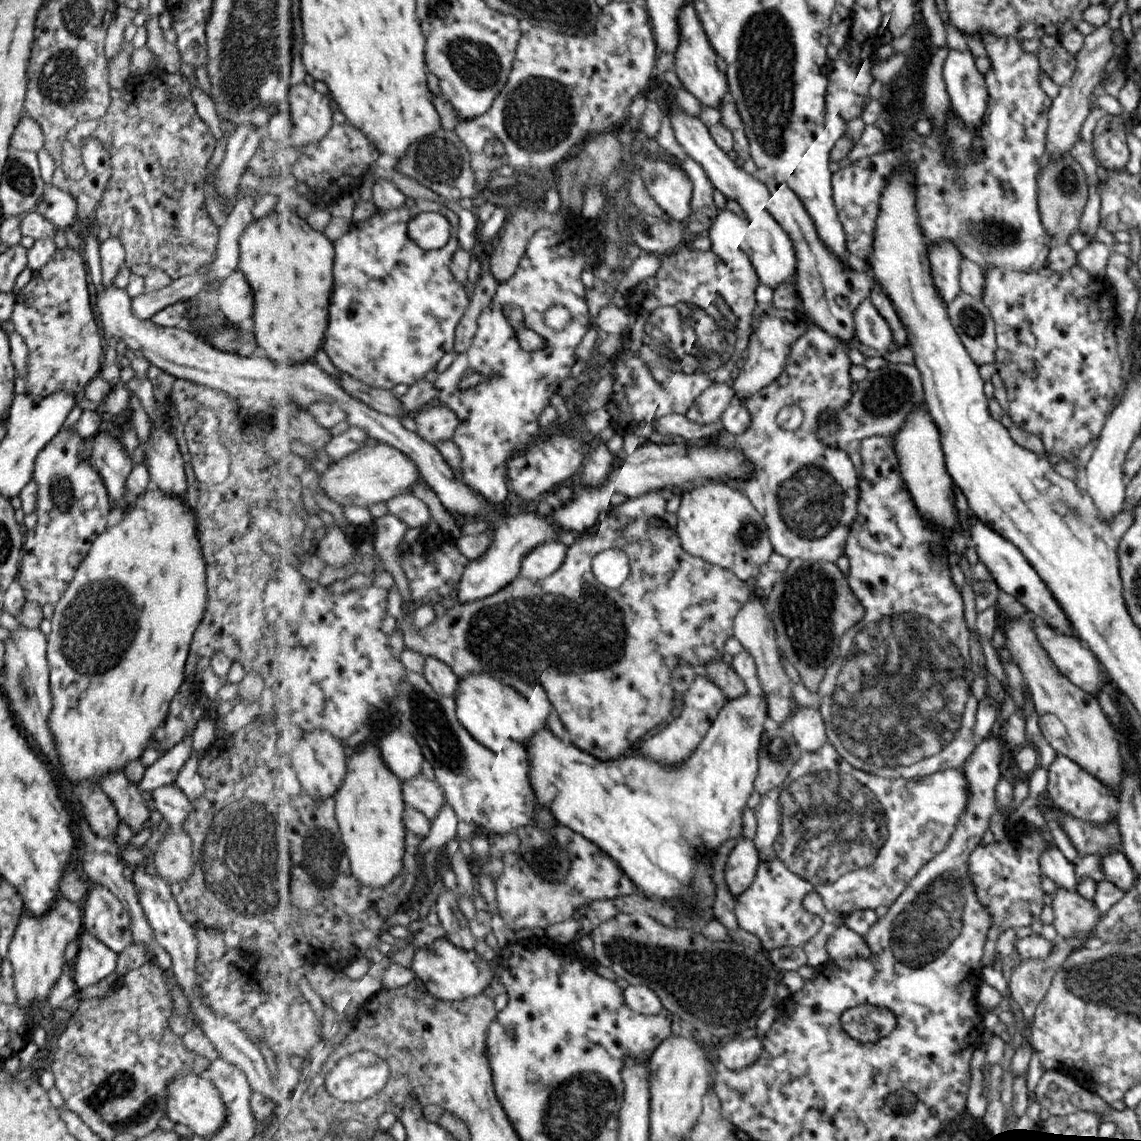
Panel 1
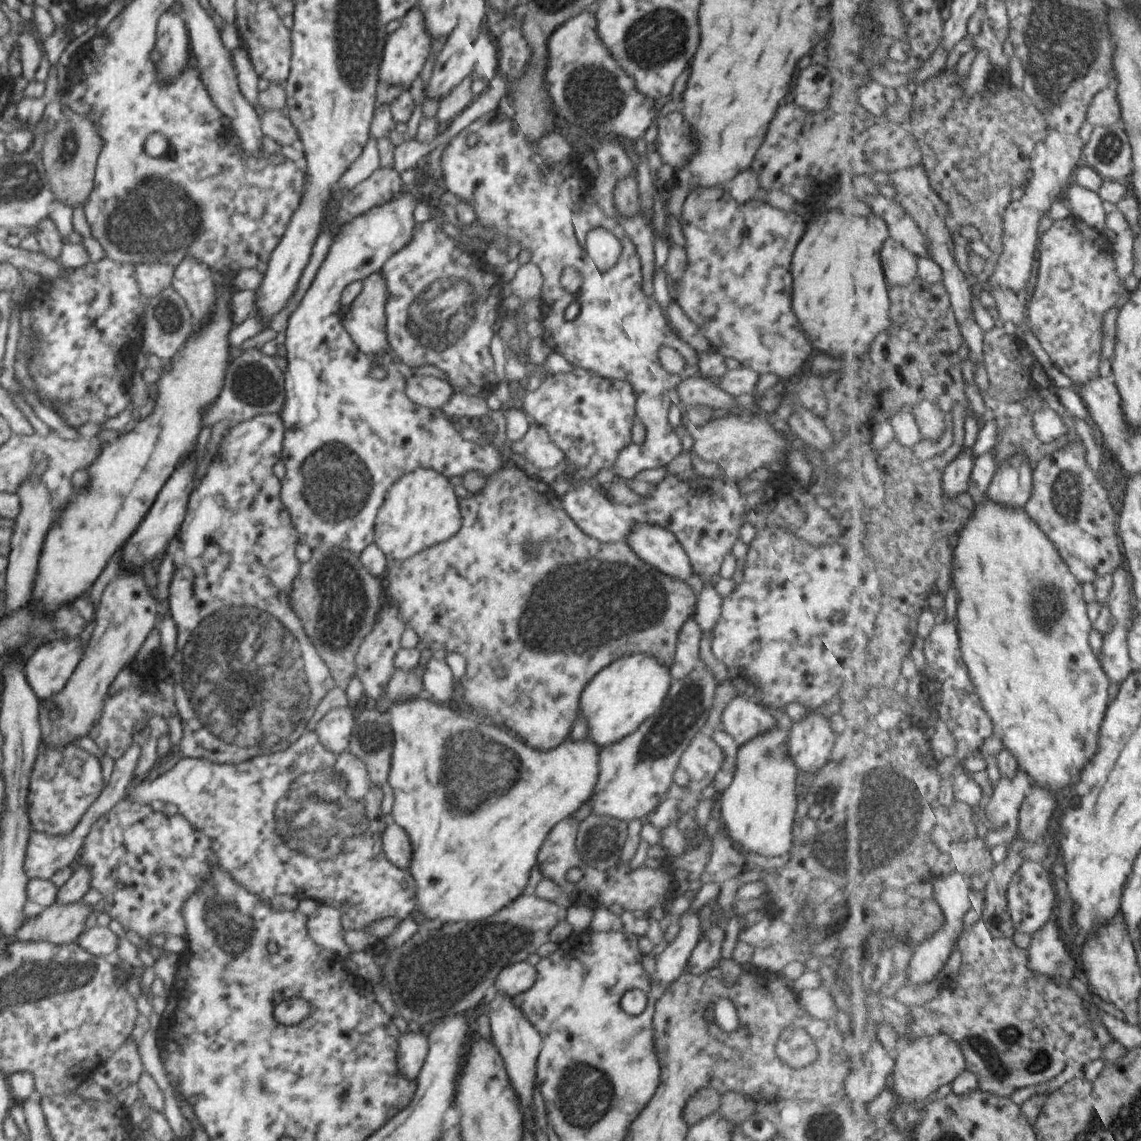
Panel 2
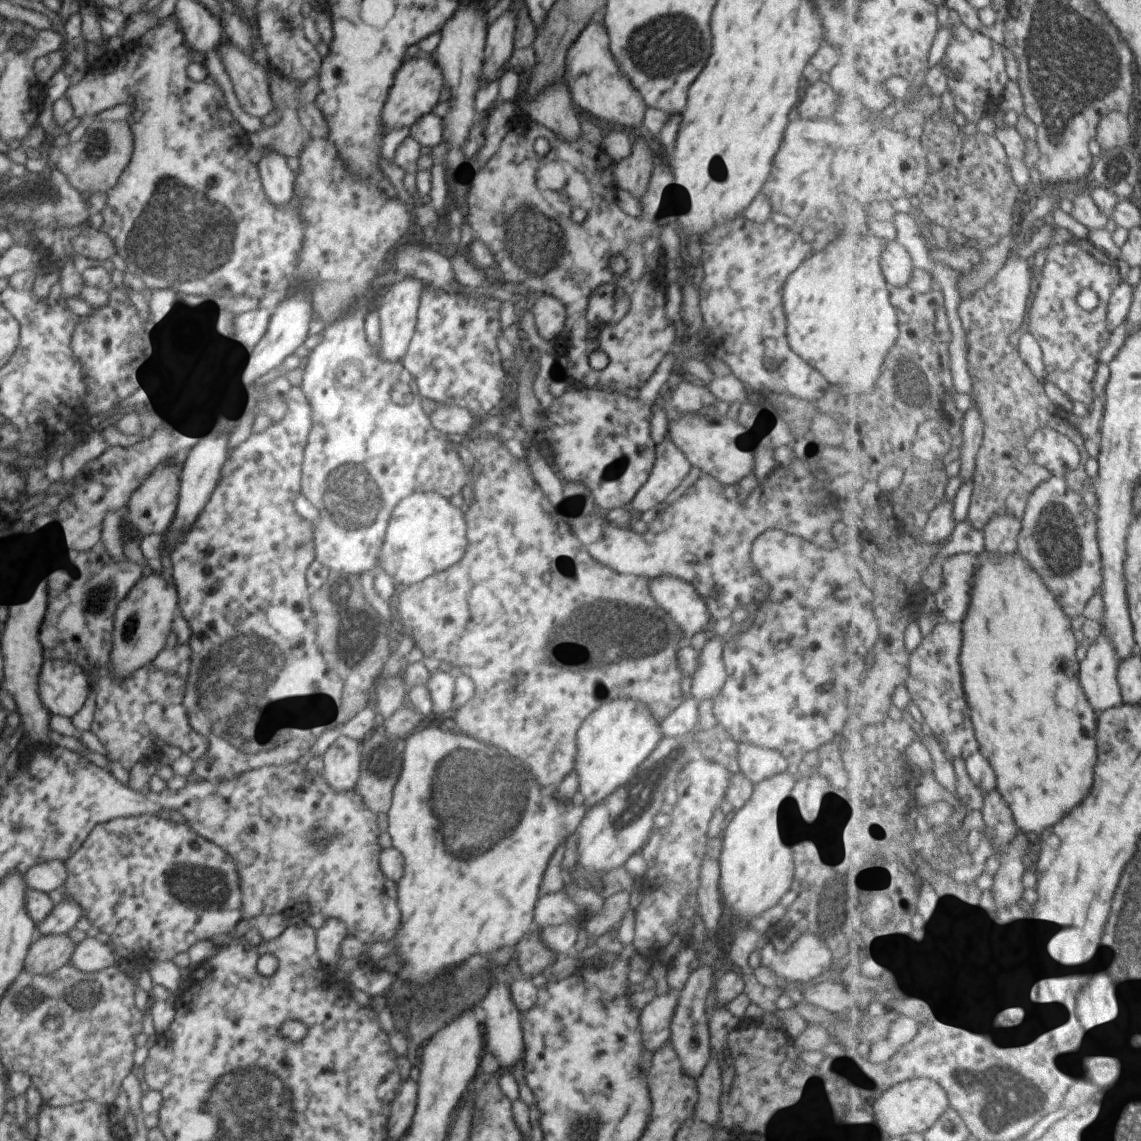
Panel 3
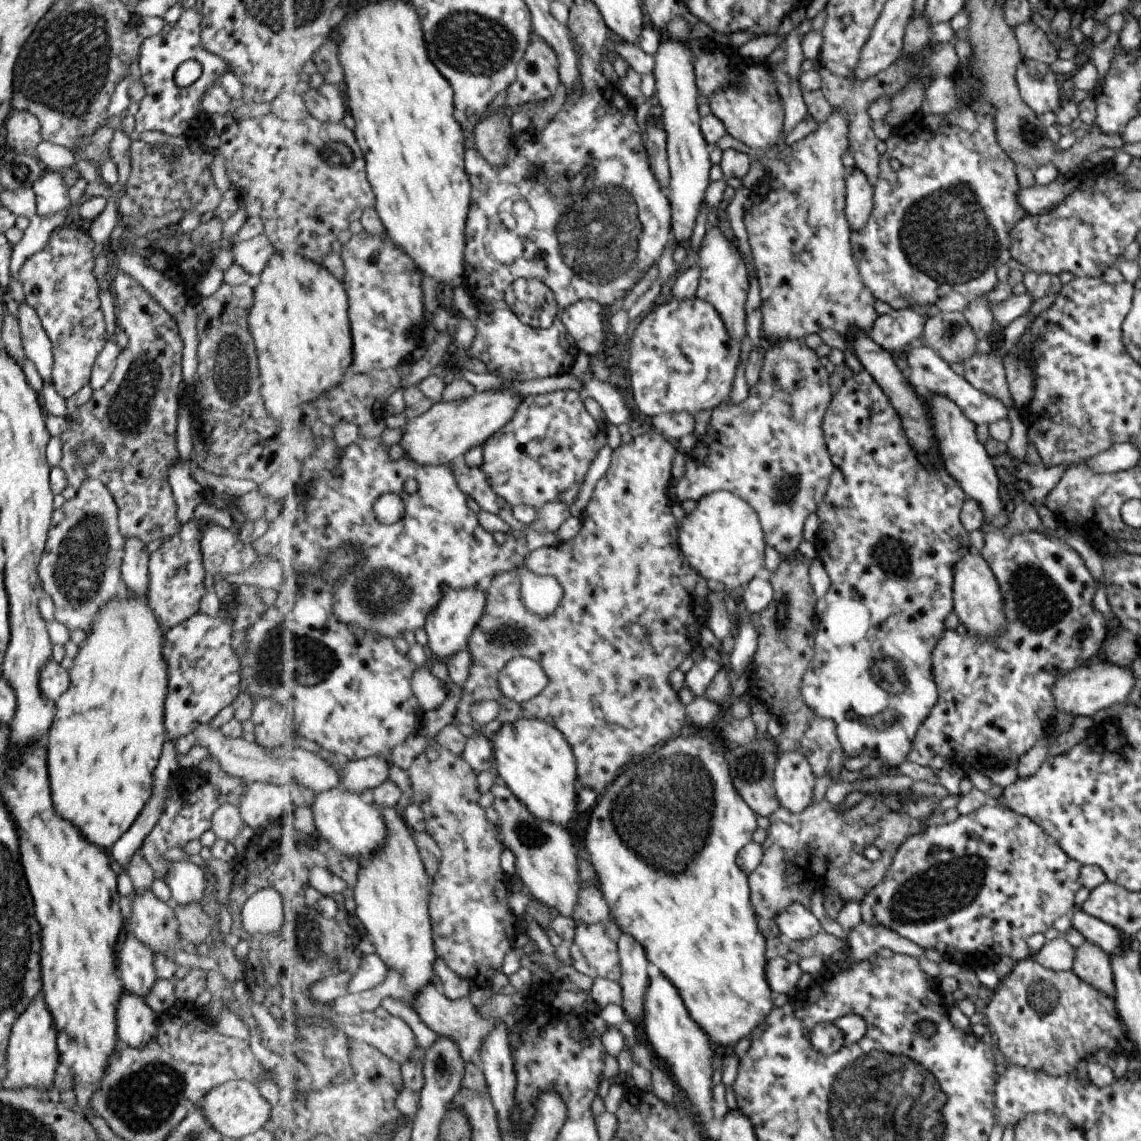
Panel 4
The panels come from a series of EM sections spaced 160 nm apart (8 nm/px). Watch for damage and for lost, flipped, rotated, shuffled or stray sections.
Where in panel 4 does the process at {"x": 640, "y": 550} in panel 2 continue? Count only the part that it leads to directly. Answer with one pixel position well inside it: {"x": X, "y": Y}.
{"x": 450, "y": 626}

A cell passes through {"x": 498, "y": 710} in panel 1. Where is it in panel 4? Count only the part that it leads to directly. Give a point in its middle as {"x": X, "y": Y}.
{"x": 538, "y": 762}

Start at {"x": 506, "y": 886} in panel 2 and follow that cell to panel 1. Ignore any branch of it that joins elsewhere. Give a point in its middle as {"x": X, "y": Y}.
{"x": 652, "y": 820}

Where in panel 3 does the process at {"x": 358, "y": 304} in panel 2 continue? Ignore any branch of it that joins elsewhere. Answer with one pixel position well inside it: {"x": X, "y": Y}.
{"x": 396, "y": 312}

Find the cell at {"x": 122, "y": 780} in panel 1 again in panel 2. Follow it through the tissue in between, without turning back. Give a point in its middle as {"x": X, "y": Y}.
{"x": 1002, "y": 809}

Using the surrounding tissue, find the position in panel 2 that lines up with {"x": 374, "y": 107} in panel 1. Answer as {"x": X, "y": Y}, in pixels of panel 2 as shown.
{"x": 753, "y": 85}

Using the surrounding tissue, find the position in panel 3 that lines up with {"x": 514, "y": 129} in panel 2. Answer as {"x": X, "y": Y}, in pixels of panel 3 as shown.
{"x": 532, "y": 156}

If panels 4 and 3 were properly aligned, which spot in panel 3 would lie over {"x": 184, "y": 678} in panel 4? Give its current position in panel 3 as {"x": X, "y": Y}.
{"x": 956, "y": 678}

